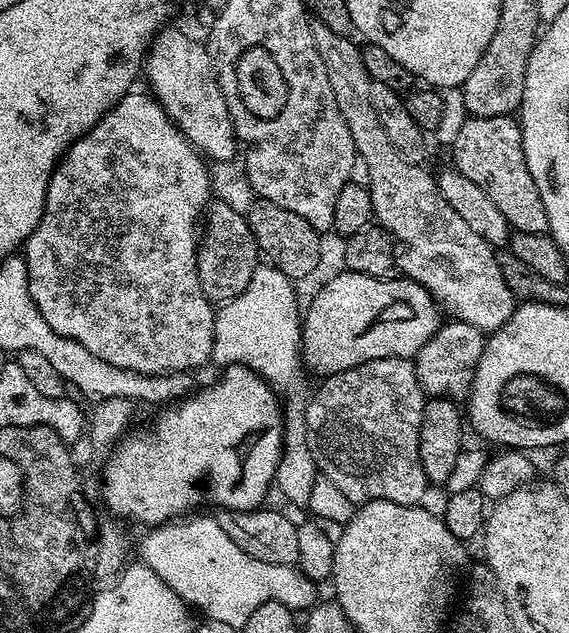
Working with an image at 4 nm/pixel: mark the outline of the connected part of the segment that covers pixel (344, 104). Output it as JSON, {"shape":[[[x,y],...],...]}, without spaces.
{"shape":[[[319,20],[312,22],[315,51],[319,51],[319,59],[327,67],[327,80],[331,83],[331,92],[335,95],[335,103],[339,103],[339,111],[343,111],[343,119],[347,123],[347,131],[351,131],[351,139],[357,148],[357,155],[362,157],[368,166],[369,182],[367,188],[373,204],[373,215],[376,224],[389,232],[395,242],[395,265],[410,281],[419,283],[426,289],[437,304],[450,318],[471,323],[471,327],[491,335],[507,319],[511,319],[515,308],[515,298],[507,287],[507,279],[503,279],[503,271],[497,262],[494,246],[488,245],[460,215],[443,199],[437,186],[437,178],[428,173],[424,164],[408,161],[406,157],[387,139],[383,127],[379,123],[379,115],[375,115],[375,103],[371,103],[371,83],[367,75],[367,67],[363,67],[362,46],[352,41],[352,36],[331,31]]]}

